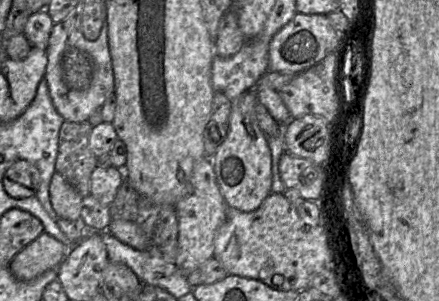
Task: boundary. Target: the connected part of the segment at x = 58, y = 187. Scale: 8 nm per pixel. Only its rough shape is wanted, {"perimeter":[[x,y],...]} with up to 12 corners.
{"perimeter":[[57,172],[49,196],[57,217],[81,217],[83,197]]}

